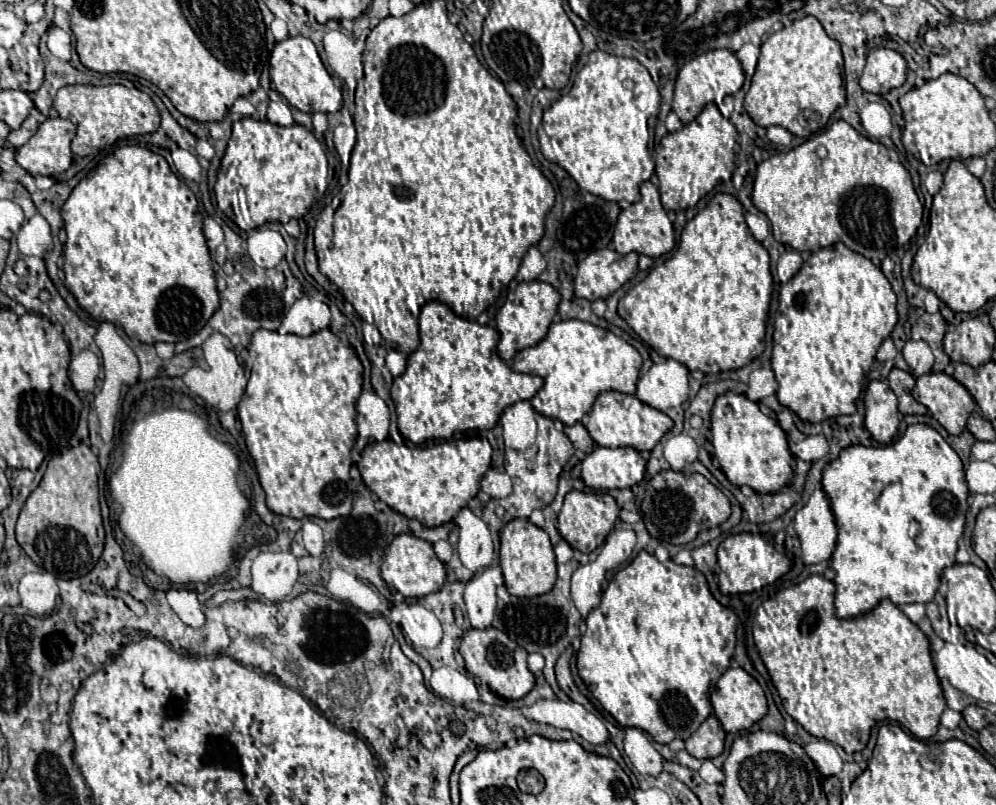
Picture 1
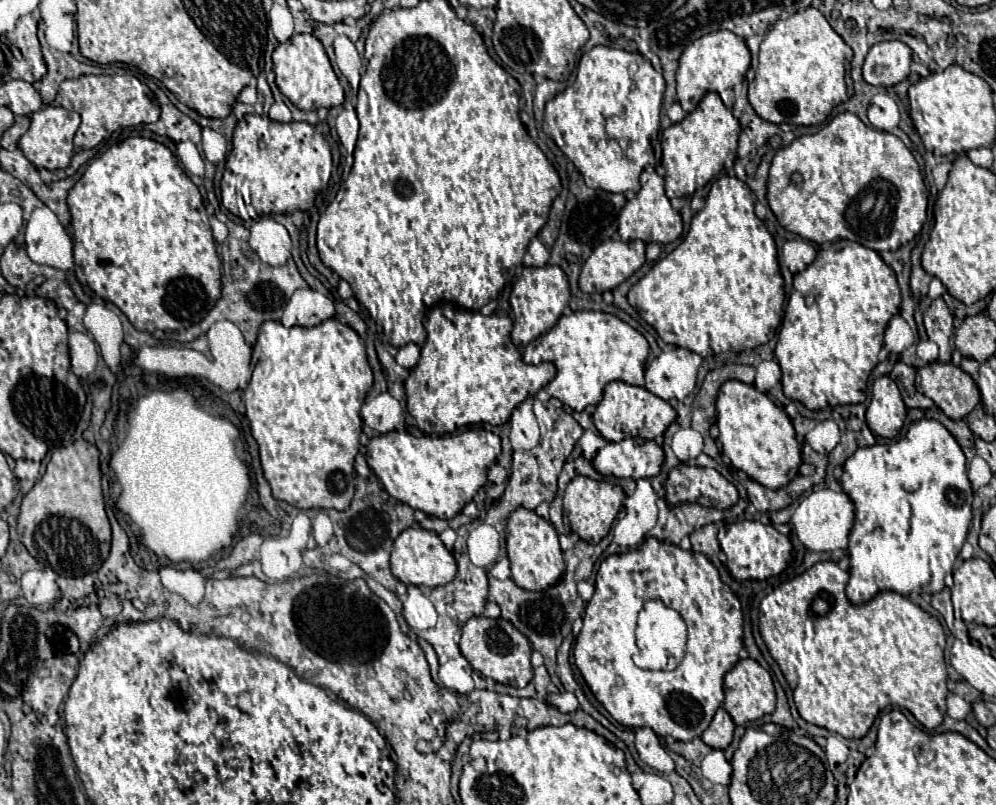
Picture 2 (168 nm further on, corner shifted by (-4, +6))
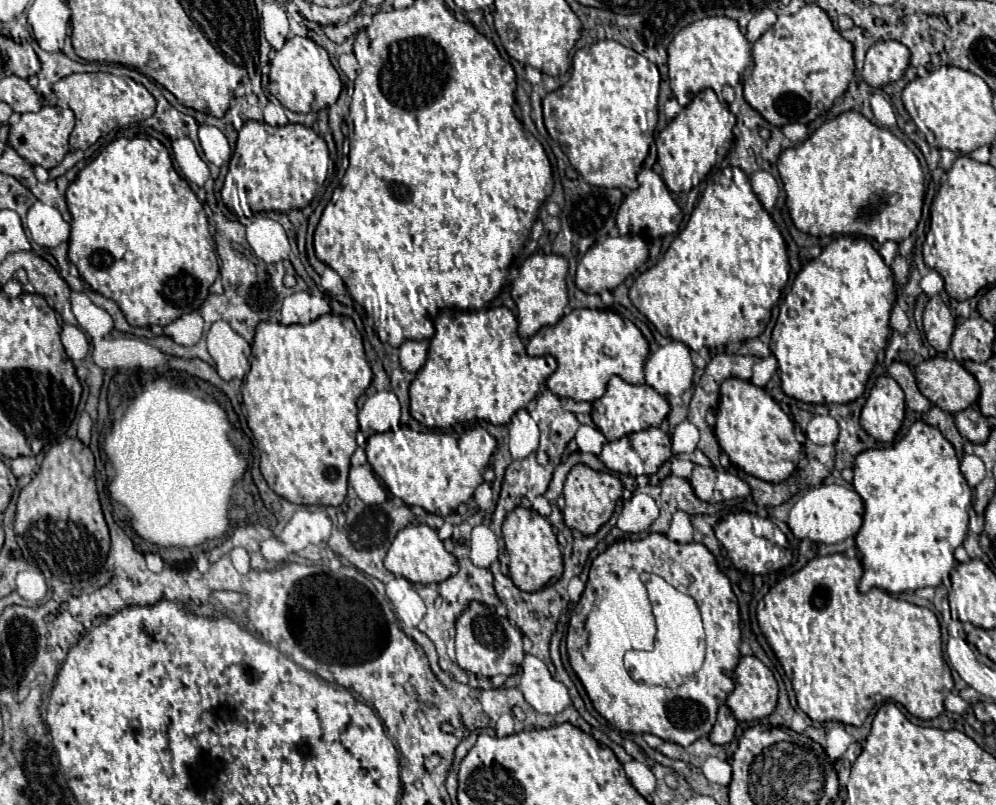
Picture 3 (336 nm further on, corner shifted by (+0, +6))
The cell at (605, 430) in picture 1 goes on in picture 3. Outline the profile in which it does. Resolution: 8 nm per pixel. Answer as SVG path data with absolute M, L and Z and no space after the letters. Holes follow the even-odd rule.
M612 376L608 380L604 396L594 402L592 420L594 420L596 428L606 436L606 440L618 440L632 432L658 428L664 422L664 418L668 416L668 412L670 412L668 400L664 396L660 396L652 386L648 386L648 384L634 386L634 384L624 382L618 376Z

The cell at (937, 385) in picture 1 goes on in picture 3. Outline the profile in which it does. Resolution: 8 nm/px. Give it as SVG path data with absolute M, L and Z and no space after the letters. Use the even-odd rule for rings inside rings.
M928 358L914 370L920 392L944 412L956 414L978 400L980 386L976 378L956 360Z

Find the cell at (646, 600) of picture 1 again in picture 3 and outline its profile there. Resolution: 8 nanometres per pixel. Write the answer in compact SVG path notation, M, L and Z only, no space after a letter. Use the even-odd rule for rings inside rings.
M648 534L636 540L614 542L590 566L590 576L580 602L572 610L568 624L568 658L570 666L584 684L594 708L618 730L644 734L650 732L662 740L688 746L708 736L716 722L718 706L724 704L734 684L728 670L740 660L740 616L738 600L730 580L718 570L716 558L698 542L676 544L664 534ZM640 574L656 574L676 590L694 598L700 608L706 630L706 658L702 668L682 686L666 688L654 684L638 684L624 668L624 654L630 650L650 651L654 648L656 623L652 606Z

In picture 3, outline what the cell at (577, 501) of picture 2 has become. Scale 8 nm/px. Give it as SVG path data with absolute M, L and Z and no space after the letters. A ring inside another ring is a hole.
M584 464L574 466L564 482L566 506L564 506L562 514L564 514L566 526L570 530L578 530L584 536L594 536L598 532L598 528L610 520L620 496L622 496L622 482L618 476L614 476L610 472L596 472Z

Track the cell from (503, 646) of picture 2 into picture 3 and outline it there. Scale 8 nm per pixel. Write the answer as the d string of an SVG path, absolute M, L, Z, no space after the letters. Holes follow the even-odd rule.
M472 604L472 608L456 620L456 662L460 668L474 672L476 676L514 676L524 662L522 632L506 618L494 614L494 610L484 608L482 604Z

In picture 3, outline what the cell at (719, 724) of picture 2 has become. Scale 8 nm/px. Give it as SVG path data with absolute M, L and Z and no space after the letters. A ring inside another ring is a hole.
M720 706L718 708L718 720L716 720L716 724L708 736L710 742L724 746L734 738L734 732L736 732L736 718L732 716L728 706Z

